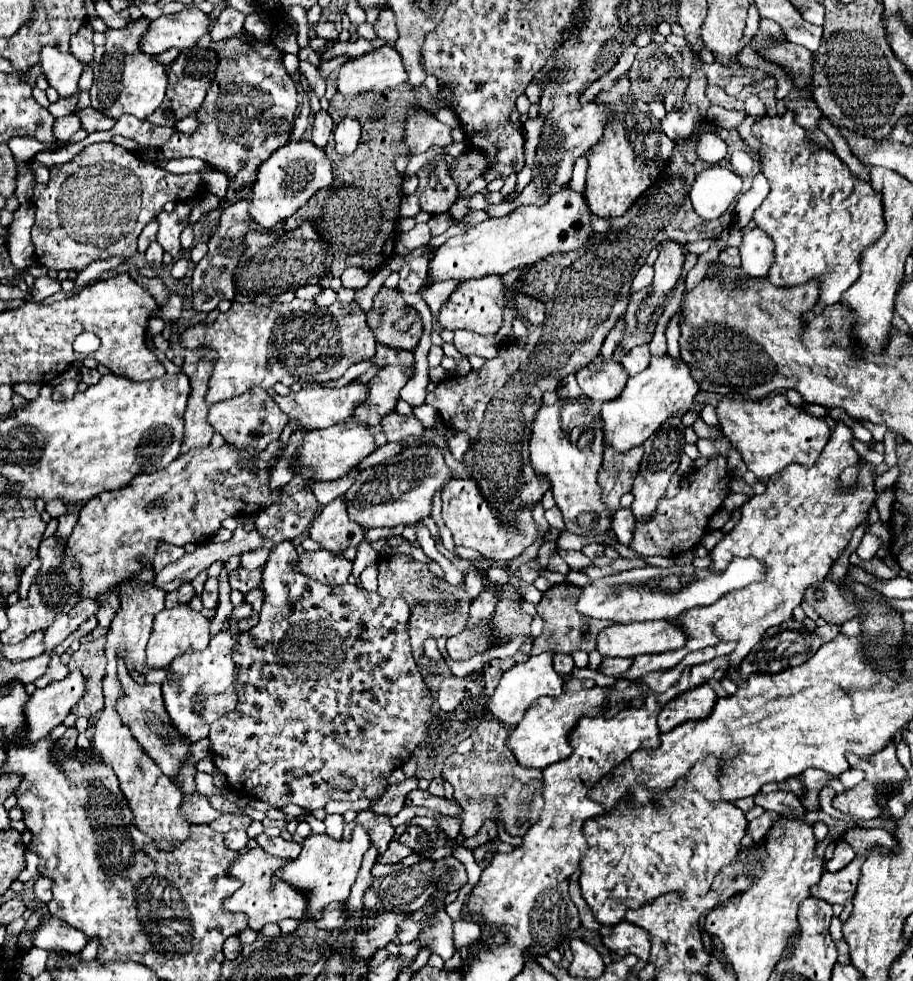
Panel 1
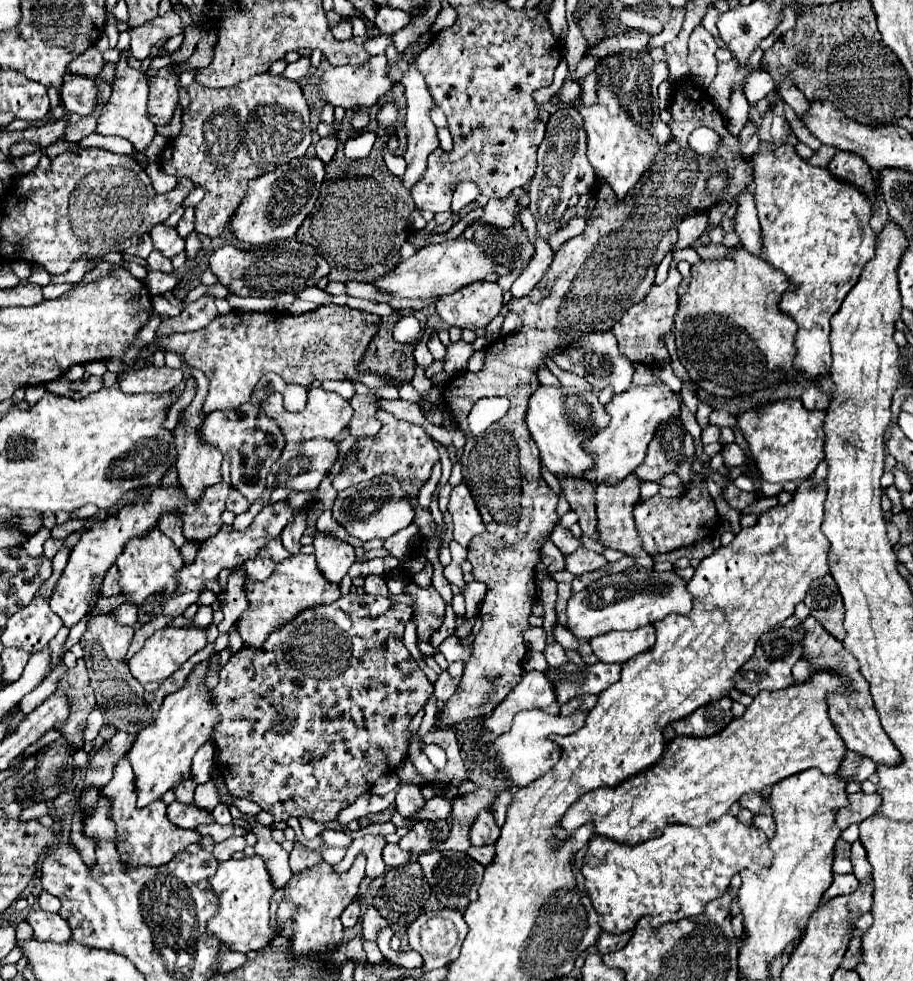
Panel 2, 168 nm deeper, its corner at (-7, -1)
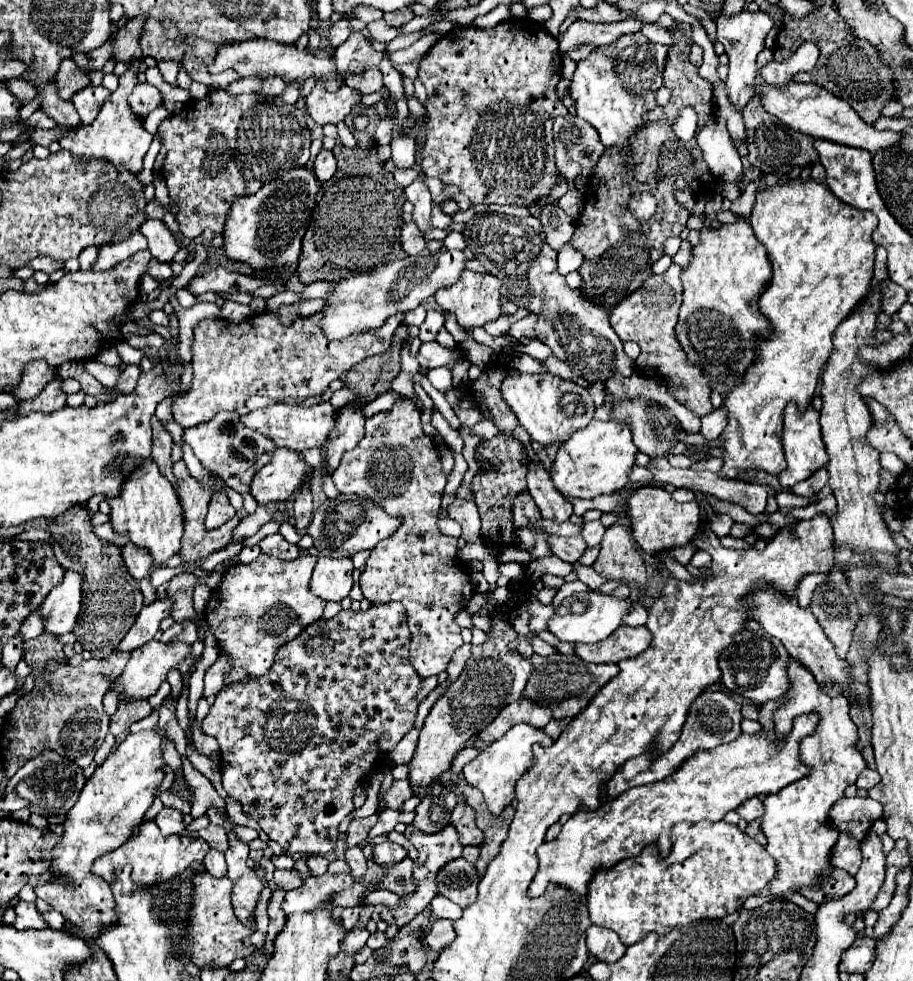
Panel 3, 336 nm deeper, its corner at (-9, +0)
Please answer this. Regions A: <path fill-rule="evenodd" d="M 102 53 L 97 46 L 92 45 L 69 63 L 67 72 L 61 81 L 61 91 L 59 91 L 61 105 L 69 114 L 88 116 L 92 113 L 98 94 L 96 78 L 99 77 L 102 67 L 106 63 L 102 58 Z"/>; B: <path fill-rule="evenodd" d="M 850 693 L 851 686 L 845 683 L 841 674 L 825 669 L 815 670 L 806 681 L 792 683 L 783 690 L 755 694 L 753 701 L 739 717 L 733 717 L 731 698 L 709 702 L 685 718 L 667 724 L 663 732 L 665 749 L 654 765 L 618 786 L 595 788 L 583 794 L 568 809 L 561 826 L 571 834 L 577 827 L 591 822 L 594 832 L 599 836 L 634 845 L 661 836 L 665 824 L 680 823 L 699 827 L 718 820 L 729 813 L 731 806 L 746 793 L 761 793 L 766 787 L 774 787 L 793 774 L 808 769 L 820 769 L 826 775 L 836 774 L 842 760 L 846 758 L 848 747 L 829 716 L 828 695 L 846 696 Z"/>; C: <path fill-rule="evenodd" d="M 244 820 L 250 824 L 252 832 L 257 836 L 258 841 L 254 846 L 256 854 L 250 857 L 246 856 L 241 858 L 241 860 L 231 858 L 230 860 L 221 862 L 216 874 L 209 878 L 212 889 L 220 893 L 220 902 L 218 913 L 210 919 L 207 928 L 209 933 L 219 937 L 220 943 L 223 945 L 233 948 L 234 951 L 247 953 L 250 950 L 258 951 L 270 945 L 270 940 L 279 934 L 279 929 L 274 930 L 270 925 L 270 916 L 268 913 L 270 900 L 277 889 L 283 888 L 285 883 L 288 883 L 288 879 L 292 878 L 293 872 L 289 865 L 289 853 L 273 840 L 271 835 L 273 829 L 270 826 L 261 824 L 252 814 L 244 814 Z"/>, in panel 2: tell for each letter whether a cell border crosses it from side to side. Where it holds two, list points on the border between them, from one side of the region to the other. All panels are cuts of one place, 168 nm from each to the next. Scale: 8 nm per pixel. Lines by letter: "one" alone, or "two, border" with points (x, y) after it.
A: two, border (67, 72), (88, 75), (95, 79)
B: two, border (733, 717), (716, 733), (702, 736), (675, 735), (666, 744)
C: two, border (256, 854), (258, 853), (264, 859), (271, 881), (277, 888)

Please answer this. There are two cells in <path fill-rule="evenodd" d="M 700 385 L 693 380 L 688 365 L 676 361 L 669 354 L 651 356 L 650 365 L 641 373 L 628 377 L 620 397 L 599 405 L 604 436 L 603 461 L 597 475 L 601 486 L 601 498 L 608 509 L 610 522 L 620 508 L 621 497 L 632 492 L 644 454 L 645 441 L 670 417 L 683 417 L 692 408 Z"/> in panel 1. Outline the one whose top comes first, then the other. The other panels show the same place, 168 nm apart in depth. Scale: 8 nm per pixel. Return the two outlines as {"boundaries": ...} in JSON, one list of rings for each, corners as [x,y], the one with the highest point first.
{"boundaries":[[[[669,354],[662,357],[651,356],[647,368],[628,377],[617,400],[605,401],[599,405],[604,444],[622,454],[633,447],[644,445],[670,417],[683,417],[692,408],[699,391],[700,385],[693,380],[692,373],[684,362],[674,360]]],[[[610,445],[604,446],[603,461],[597,475],[601,486],[601,498],[608,509],[610,522],[620,508],[621,497],[632,492],[644,447],[633,447],[626,453],[618,453]]]]}

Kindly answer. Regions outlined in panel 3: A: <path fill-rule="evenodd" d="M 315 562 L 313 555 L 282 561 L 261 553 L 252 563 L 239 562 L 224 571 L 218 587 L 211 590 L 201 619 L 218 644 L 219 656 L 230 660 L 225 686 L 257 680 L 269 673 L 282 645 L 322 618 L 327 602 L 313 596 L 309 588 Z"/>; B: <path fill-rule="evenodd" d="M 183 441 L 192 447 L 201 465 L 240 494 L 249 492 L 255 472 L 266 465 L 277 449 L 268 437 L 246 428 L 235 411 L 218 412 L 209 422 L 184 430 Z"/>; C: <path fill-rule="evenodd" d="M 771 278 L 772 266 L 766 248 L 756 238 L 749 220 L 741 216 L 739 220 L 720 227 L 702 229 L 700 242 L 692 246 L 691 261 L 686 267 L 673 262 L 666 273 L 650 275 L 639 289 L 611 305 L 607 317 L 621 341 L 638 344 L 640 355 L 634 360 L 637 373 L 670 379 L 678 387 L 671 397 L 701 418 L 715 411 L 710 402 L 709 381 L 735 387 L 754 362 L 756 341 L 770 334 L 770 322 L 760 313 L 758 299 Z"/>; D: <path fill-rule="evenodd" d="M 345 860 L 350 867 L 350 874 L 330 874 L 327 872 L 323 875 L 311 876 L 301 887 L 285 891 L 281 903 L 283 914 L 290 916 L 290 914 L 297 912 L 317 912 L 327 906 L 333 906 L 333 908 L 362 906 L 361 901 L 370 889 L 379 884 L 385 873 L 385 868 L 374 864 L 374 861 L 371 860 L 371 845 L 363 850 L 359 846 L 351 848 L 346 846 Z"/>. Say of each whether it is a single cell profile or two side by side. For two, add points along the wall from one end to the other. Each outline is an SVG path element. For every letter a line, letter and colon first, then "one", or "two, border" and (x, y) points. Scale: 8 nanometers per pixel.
A: one
B: one
C: two, border (683, 267), (680, 273), (682, 300), (674, 327), (675, 335), (687, 358), (709, 380)
D: two, border (363, 850), (362, 854), (366, 859), (365, 873), (358, 881), (350, 873)

